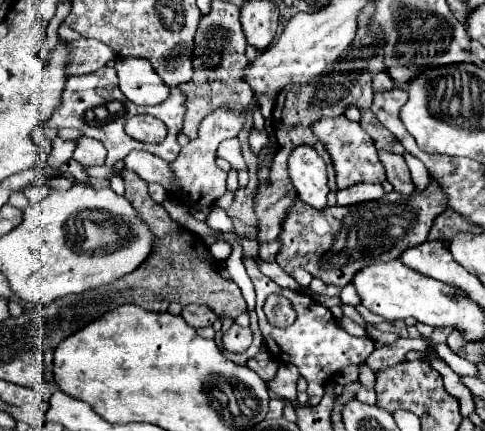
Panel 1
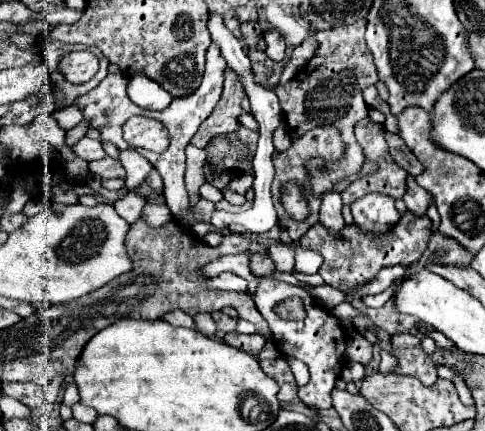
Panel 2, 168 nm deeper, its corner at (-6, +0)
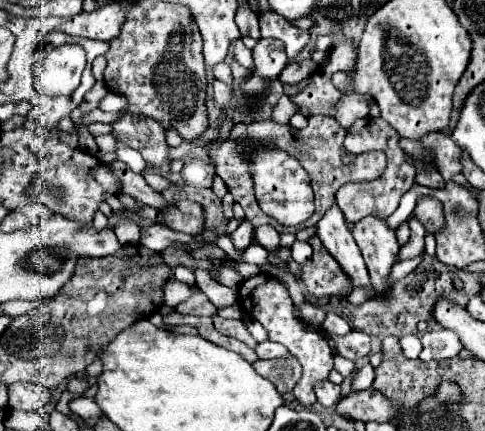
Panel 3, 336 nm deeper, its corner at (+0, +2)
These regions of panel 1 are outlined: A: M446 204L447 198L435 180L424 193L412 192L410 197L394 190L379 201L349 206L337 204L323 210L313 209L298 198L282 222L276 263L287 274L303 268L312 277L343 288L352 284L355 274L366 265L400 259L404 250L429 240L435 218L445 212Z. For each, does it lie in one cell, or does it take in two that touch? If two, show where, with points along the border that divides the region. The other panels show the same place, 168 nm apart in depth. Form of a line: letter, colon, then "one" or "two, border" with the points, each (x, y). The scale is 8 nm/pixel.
A: one

